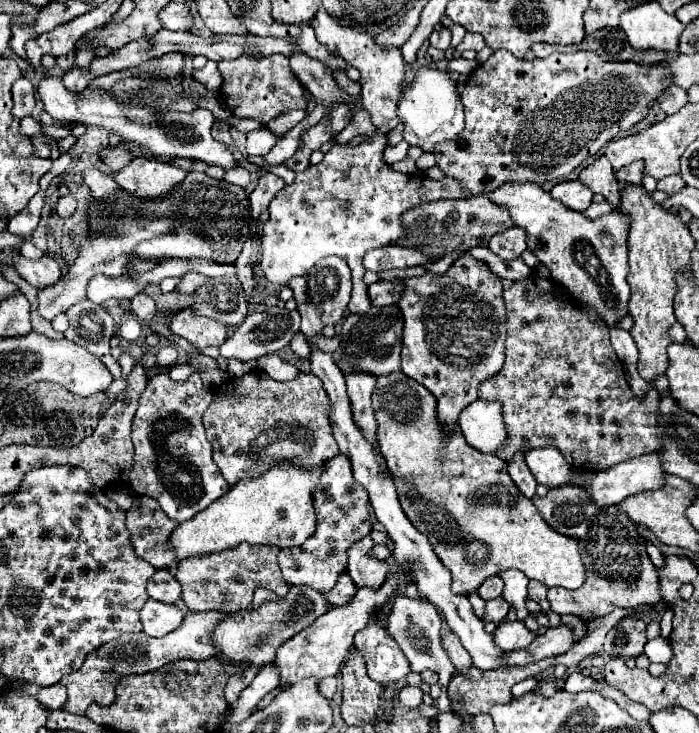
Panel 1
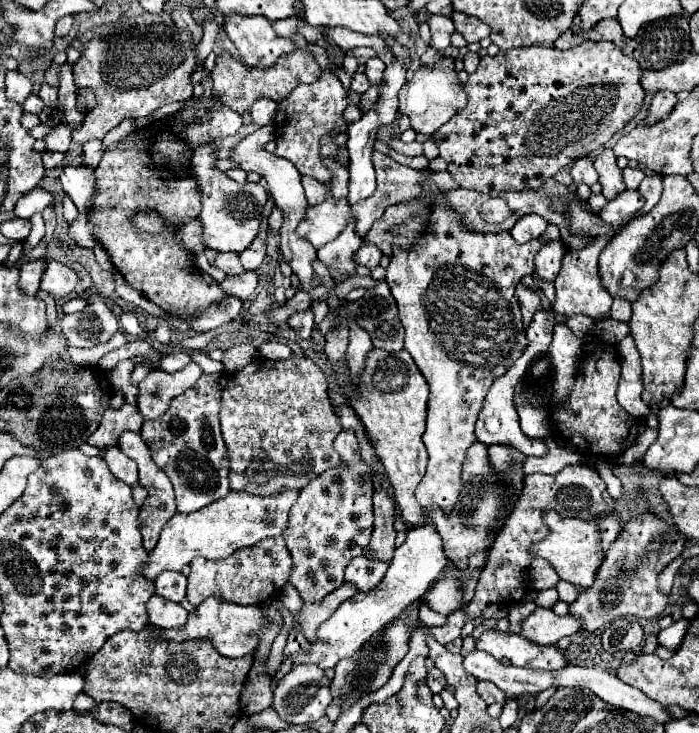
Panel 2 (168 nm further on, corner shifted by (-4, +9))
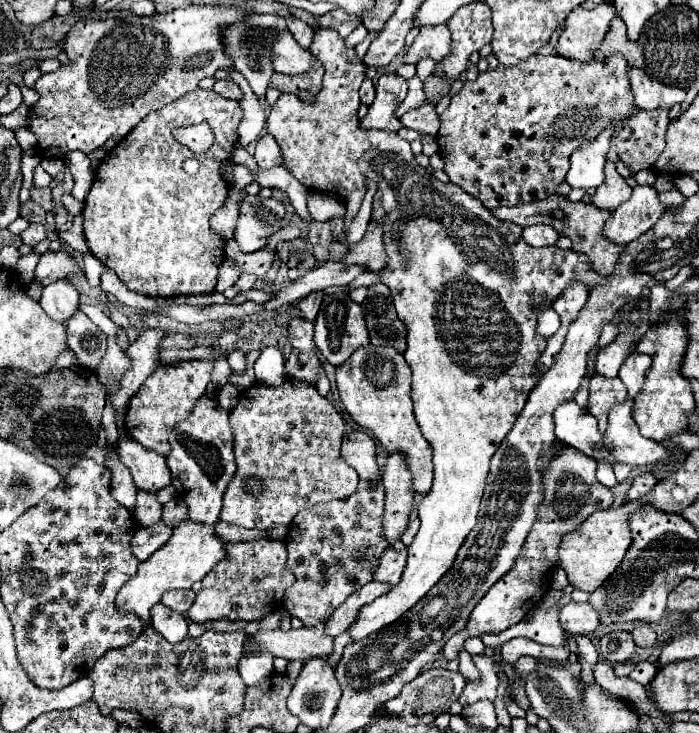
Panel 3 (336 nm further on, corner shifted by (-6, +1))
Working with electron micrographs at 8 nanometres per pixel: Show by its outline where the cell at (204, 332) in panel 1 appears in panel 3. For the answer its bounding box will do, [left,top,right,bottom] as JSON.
[85,89,243,297]

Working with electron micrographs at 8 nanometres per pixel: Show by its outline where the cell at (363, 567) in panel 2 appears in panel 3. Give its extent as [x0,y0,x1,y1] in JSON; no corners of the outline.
[373,549,407,585]

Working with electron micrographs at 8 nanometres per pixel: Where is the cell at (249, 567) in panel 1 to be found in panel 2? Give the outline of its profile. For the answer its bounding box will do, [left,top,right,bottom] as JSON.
[187,537,291,607]

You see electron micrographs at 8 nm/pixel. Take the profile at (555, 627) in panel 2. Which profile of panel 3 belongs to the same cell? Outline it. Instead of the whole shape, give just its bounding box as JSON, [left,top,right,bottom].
[559,601,599,635]

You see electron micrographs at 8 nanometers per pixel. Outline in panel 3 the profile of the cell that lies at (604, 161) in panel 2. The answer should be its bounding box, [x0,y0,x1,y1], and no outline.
[591,163,631,211]

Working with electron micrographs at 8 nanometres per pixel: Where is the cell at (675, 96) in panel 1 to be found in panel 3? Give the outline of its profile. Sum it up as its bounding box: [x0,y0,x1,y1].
[615,111,669,171]

